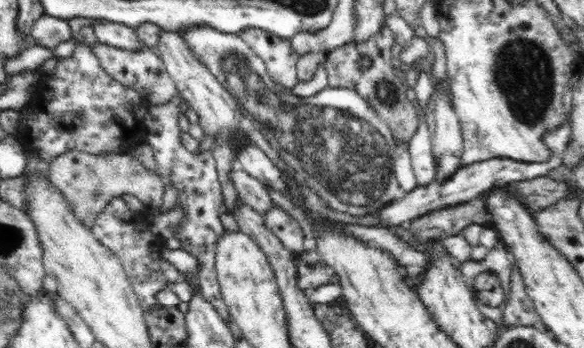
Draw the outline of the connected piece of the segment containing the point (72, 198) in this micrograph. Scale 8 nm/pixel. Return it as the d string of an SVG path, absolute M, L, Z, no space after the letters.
M72 149L52 159L48 176L51 183L63 194L67 207L71 208L71 212L89 229L92 229L95 218L109 201L125 193L137 197L149 211L149 217L164 212L161 209L166 184L164 179L159 174L147 172L131 153L95 155Z

